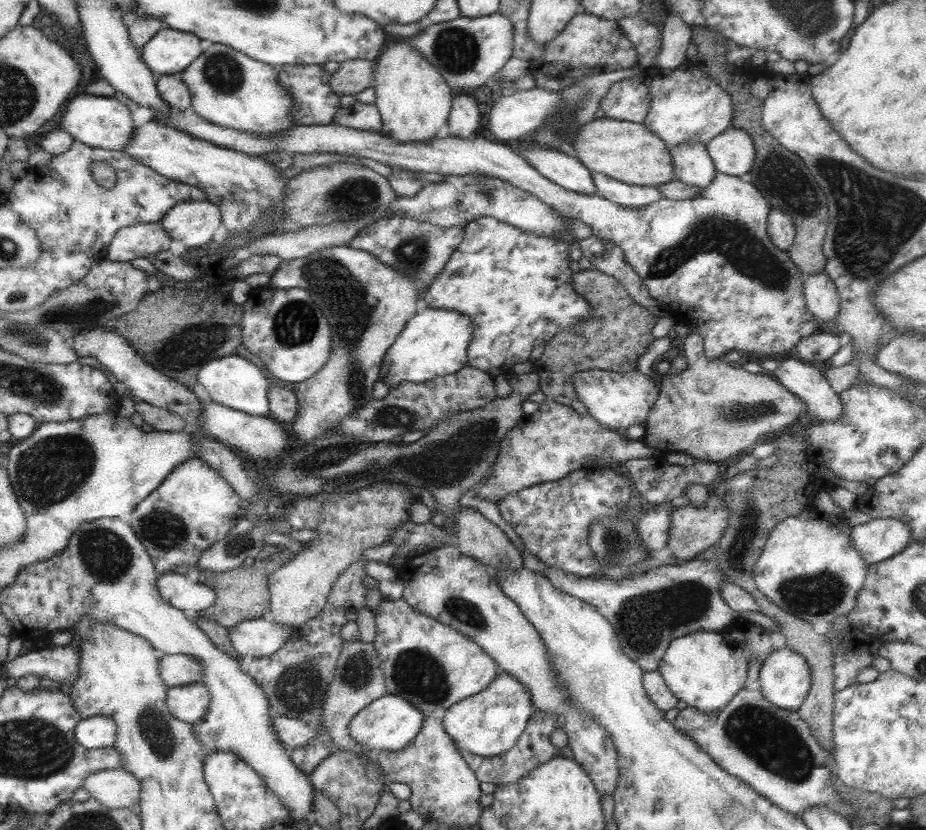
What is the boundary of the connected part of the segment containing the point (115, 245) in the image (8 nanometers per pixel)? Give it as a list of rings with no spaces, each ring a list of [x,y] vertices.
[[[160,221],[134,224],[116,231],[105,250],[104,258],[118,262],[129,262],[138,257],[147,257],[168,250],[171,240]]]

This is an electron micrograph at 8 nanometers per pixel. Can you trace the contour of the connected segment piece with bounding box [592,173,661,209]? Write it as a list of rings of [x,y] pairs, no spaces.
[[[593,173],[595,195],[626,208],[642,208],[661,199],[658,187],[631,185],[600,173]]]

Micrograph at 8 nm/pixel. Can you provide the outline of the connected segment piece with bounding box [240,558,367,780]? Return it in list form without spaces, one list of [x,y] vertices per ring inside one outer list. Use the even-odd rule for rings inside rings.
[[[360,558],[344,572],[340,572],[340,576],[333,582],[323,609],[313,619],[299,627],[293,627],[289,640],[278,649],[278,652],[264,658],[243,657],[240,664],[242,672],[252,676],[258,682],[258,686],[264,690],[272,717],[285,716],[303,720],[316,730],[318,734],[316,738],[303,748],[294,748],[289,754],[293,764],[304,772],[308,780],[311,771],[314,771],[322,760],[334,752],[332,739],[322,723],[322,700],[334,676],[342,650],[344,640],[340,637],[340,630],[348,622],[354,622],[360,608],[365,607],[367,587],[364,586],[364,578],[366,578],[364,568],[366,568],[366,560]]]

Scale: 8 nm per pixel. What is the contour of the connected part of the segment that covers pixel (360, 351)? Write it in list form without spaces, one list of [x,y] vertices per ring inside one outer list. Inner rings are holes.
[[[348,245],[324,248],[320,252],[286,261],[276,273],[272,274],[266,292],[290,288],[302,288],[316,296],[324,317],[332,326],[332,349],[326,364],[309,379],[291,383],[289,386],[297,396],[298,402],[298,413],[290,422],[289,432],[297,444],[303,445],[320,436],[327,436],[342,420],[373,399],[373,388],[379,378],[382,359],[398,338],[398,334],[402,333],[405,324],[417,314],[421,288],[414,278],[405,276],[392,266],[382,263],[369,252]]]

